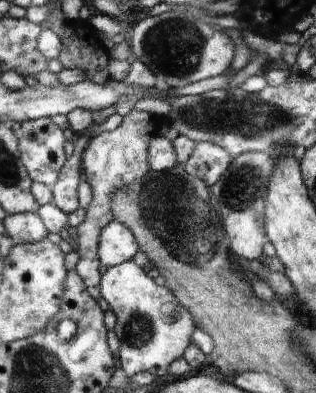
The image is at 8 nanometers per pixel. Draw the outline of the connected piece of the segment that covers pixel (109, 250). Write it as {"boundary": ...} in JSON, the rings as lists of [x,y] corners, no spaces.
{"boundary":[[[113,219],[102,230],[100,245],[101,263],[107,267],[122,264],[124,260],[130,260],[138,252],[136,236],[121,222]]]}

